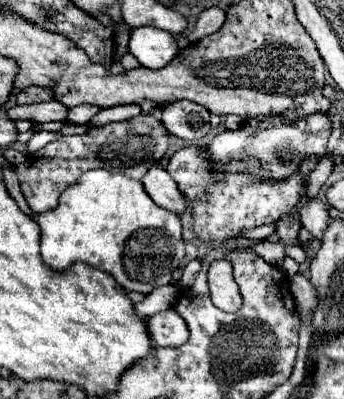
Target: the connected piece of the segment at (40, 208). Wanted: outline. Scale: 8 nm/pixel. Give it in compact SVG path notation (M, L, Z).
M140 114L136 118L114 122L102 128L90 128L88 134L82 136L62 136L60 140L50 142L38 152L34 152L34 156L28 162L16 166L22 194L28 206L40 214L46 210L54 210L60 194L70 184L74 184L80 174L92 168L104 168L110 172L128 174L134 180L142 180L148 168L164 156L168 148L168 138L170 136L164 124L160 124L150 114Z

